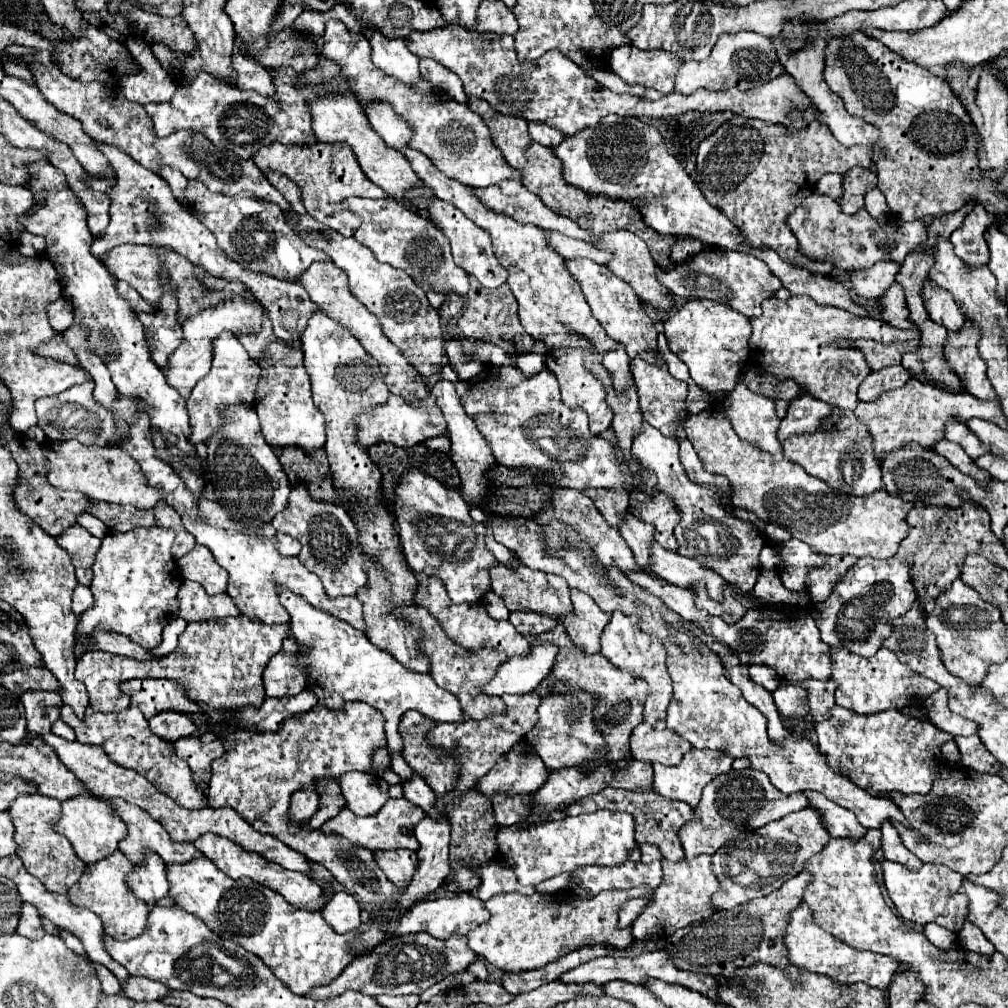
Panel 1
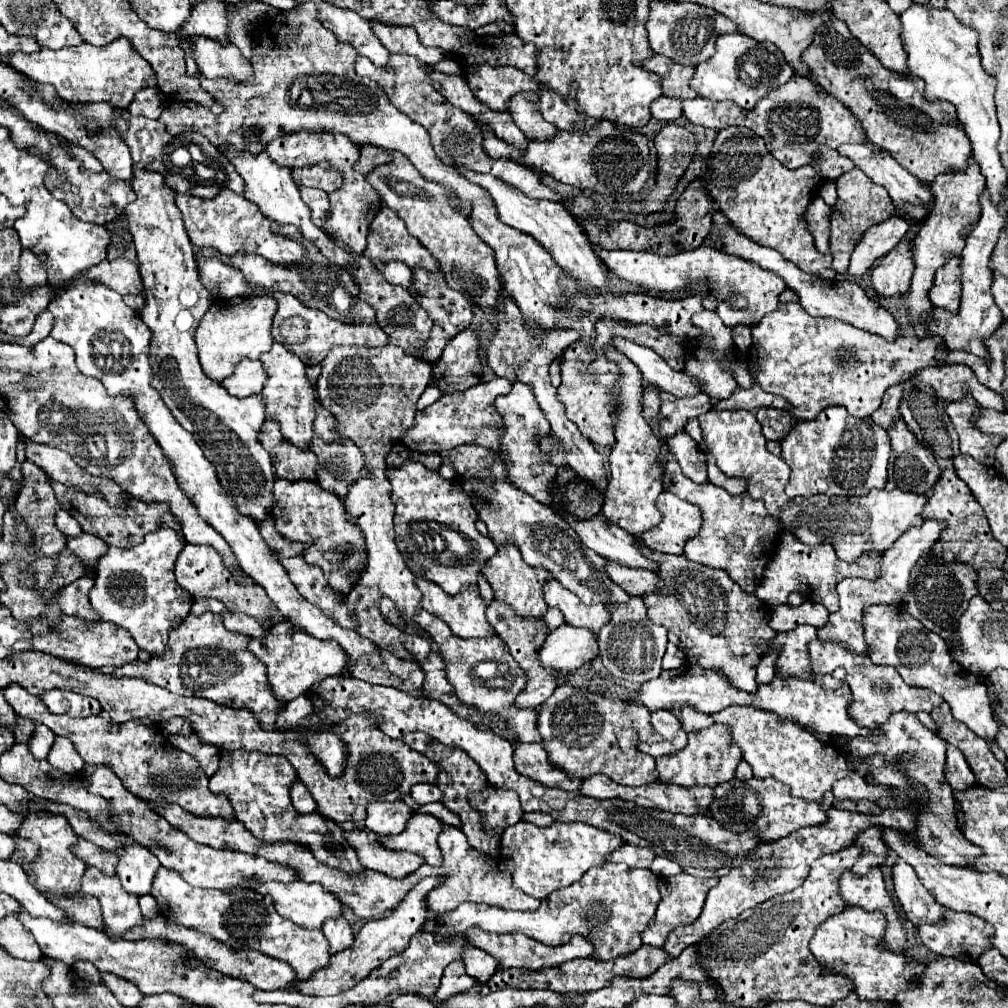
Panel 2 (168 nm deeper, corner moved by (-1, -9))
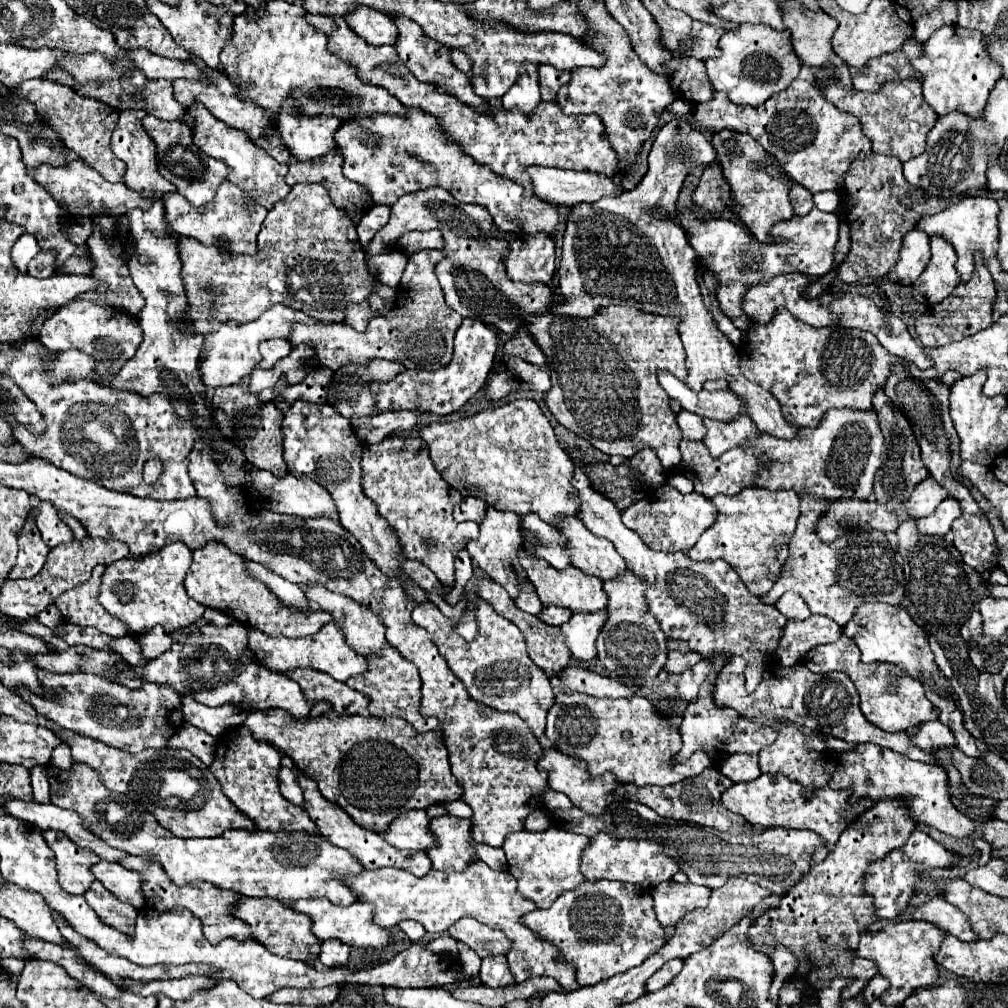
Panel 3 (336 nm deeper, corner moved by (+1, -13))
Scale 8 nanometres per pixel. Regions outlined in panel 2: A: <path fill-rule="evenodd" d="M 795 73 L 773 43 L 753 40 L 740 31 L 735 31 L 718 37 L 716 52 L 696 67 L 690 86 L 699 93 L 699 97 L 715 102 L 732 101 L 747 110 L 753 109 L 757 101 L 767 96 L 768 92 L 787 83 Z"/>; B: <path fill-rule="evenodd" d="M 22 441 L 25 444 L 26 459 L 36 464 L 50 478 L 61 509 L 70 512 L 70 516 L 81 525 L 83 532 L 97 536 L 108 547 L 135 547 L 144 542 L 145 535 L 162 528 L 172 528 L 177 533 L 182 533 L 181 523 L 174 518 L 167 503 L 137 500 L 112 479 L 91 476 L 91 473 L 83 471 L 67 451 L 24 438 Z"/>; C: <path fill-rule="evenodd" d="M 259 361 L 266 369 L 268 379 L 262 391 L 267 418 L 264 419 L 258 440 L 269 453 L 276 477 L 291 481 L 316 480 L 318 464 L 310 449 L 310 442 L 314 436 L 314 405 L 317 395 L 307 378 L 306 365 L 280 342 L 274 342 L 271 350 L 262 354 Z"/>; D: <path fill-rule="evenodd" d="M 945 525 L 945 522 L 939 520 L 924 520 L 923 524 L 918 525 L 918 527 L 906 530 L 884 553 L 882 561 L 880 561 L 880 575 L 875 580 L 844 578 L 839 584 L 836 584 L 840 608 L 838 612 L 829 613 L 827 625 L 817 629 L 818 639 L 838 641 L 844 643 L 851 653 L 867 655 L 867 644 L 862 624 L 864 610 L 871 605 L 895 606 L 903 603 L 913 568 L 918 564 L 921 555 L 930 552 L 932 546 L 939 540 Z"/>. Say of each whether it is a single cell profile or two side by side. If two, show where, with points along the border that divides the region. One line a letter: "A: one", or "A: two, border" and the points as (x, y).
A: one
B: two, border (50, 480), (87, 492), (97, 490), (114, 506), (123, 503), (122, 490)
C: two, border (267, 418), (276, 424), (279, 433), (289, 442), (301, 450), (309, 449)
D: one

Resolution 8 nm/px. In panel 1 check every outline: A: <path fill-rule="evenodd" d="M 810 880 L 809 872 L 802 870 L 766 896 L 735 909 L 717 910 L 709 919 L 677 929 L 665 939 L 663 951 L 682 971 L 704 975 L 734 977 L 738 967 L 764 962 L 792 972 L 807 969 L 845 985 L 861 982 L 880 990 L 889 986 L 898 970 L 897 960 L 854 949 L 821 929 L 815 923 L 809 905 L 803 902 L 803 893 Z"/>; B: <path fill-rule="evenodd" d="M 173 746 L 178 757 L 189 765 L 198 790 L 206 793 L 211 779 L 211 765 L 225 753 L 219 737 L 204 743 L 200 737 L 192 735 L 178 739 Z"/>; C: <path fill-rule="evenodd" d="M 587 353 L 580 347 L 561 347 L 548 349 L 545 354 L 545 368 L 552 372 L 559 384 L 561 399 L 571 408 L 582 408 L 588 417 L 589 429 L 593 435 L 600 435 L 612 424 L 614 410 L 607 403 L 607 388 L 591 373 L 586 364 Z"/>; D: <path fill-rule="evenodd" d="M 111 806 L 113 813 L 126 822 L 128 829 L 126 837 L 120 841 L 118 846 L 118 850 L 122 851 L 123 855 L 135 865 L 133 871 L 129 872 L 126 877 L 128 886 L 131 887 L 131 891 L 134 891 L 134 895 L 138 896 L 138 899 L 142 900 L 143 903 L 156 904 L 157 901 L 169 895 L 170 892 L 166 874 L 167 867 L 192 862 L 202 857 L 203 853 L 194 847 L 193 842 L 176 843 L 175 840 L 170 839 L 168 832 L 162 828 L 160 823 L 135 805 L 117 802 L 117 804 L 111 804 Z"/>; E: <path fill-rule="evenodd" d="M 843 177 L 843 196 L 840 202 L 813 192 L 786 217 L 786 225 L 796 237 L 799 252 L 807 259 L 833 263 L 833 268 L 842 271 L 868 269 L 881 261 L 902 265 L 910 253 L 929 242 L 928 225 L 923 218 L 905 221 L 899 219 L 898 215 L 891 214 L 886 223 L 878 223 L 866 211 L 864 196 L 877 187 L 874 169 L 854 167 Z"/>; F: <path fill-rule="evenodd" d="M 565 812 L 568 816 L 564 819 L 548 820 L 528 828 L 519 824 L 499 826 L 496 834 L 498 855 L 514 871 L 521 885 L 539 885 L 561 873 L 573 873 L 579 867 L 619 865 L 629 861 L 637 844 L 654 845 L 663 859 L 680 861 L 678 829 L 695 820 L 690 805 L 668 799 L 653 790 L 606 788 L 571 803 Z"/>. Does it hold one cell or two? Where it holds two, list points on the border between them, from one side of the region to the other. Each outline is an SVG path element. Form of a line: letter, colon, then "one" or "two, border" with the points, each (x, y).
A: two, border (802, 902), (789, 913), (782, 937), (786, 958), (796, 969)
B: one
C: one
D: two, border (135, 866), (143, 862), (148, 851), (152, 851), (162, 860), (166, 867)
E: two, border (839, 202), (839, 207), (847, 213), (856, 211), (861, 206), (863, 207)
F: two, border (568, 816), (598, 809), (627, 812), (633, 819), (634, 838), (637, 843)

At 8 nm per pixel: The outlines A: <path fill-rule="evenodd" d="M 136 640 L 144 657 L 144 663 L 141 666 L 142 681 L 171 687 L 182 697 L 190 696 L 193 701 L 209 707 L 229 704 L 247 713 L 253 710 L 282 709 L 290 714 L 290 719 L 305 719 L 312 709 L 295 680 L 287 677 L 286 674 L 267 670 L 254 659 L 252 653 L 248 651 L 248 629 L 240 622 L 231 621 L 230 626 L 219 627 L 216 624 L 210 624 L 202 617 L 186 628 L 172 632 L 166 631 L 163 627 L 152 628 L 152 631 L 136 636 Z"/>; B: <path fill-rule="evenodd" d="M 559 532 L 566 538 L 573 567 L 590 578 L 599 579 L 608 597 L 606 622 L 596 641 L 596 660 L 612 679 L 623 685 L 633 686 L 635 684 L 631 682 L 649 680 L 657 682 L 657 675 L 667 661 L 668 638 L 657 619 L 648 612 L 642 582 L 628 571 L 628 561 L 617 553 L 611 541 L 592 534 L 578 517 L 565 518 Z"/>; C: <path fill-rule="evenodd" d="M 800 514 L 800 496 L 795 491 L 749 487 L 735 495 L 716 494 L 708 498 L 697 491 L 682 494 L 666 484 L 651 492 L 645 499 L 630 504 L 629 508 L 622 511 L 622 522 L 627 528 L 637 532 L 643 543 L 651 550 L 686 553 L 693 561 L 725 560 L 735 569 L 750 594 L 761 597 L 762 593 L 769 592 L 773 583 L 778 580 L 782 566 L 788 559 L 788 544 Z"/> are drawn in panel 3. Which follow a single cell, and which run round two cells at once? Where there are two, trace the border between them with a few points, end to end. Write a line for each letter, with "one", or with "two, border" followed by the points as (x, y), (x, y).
A: two, border (170, 632), (169, 637), (172, 640), (172, 644), (159, 655), (144, 661)
B: two, border (628, 571), (618, 578), (609, 579), (602, 583)
C: two, border (710, 498), (716, 510), (716, 518), (686, 553)

